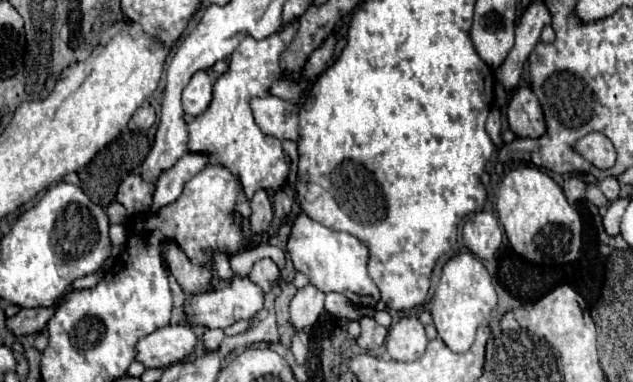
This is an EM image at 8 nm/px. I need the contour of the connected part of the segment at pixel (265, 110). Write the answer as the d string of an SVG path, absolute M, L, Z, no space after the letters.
M267 95L267 97L253 97L251 99L251 111L255 117L255 123L265 135L273 135L277 139L291 139L297 141L297 115L299 109L283 101L279 97Z

